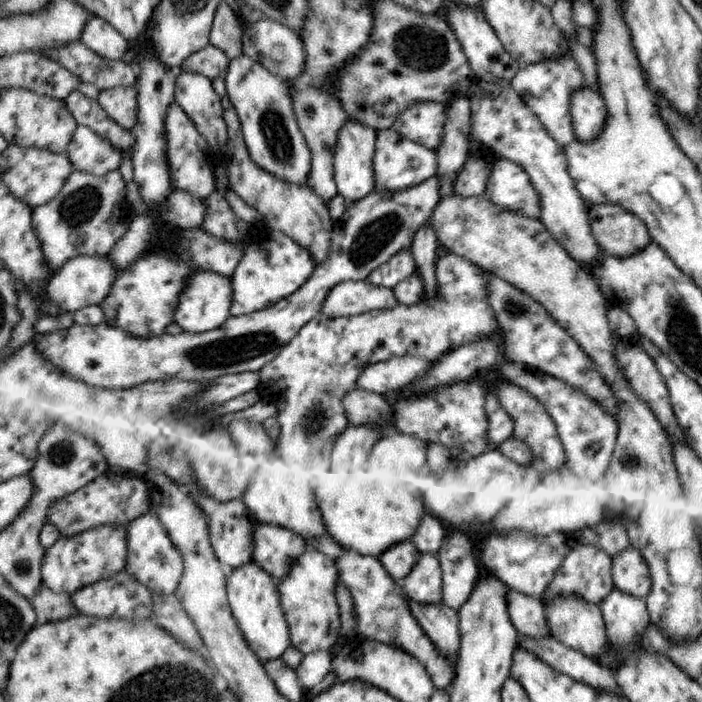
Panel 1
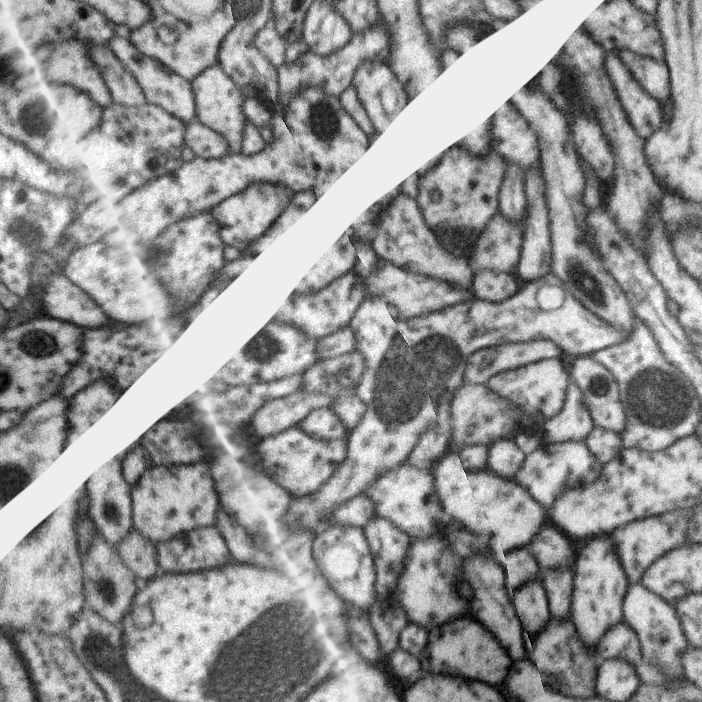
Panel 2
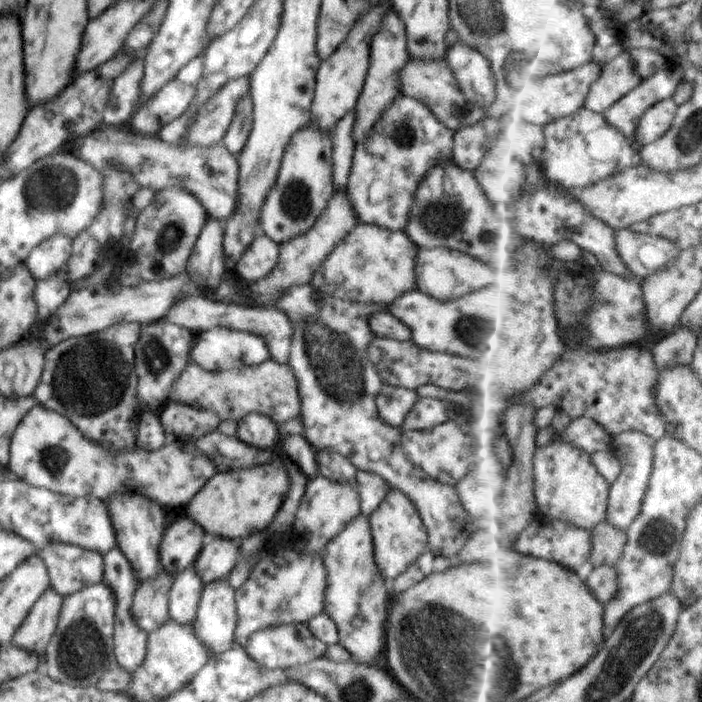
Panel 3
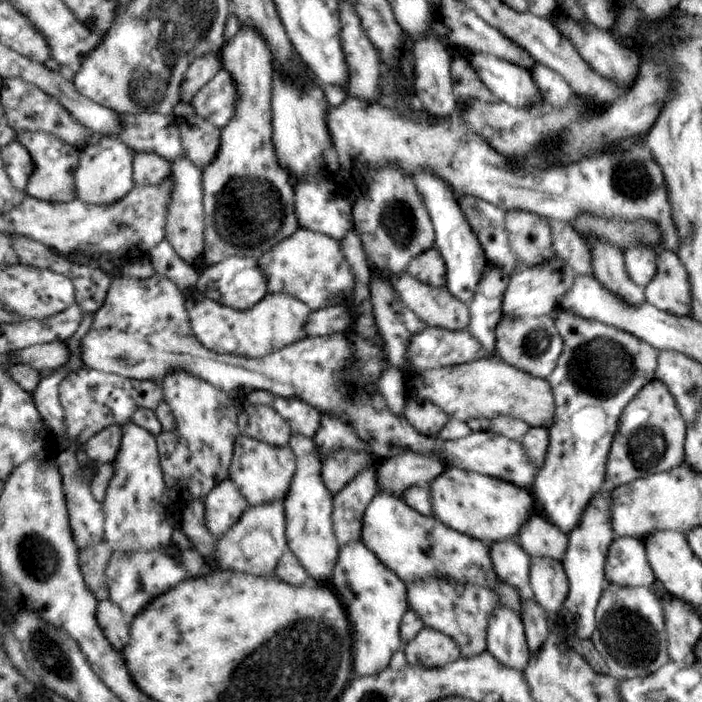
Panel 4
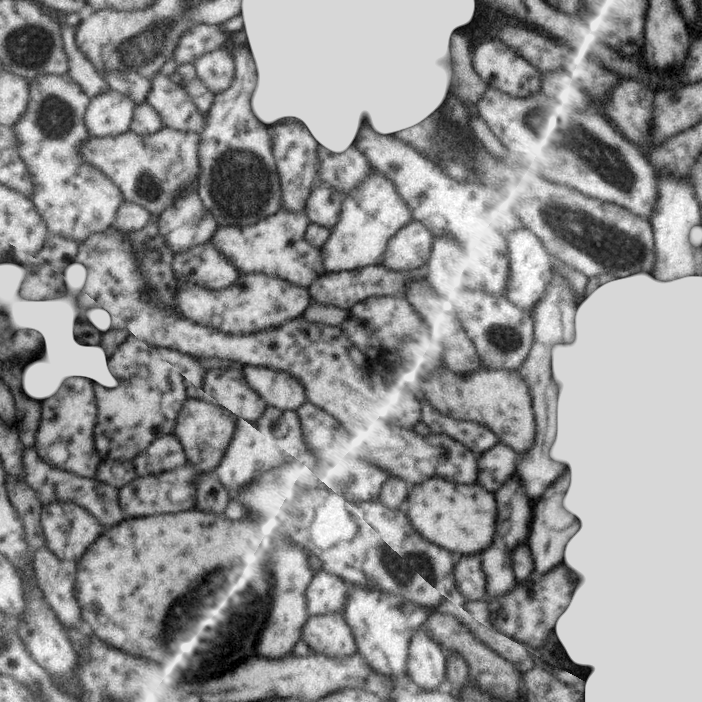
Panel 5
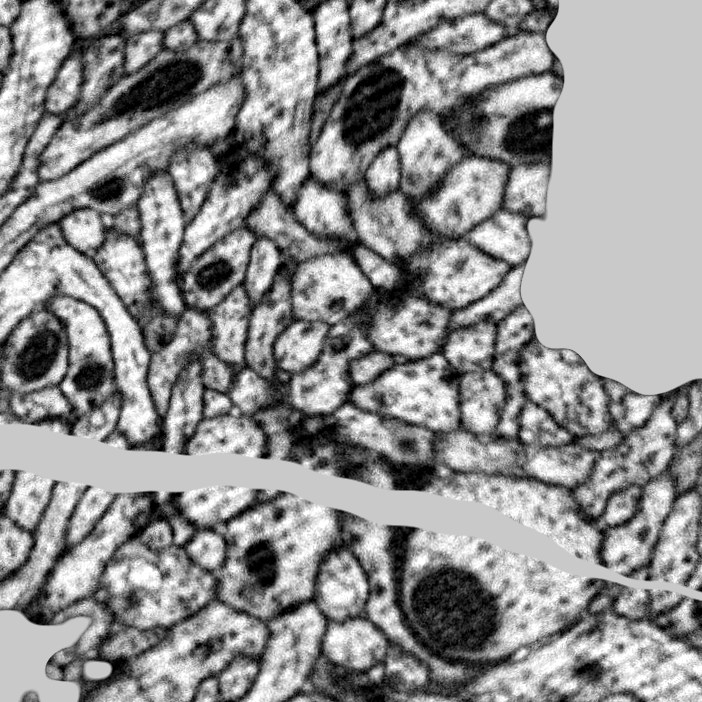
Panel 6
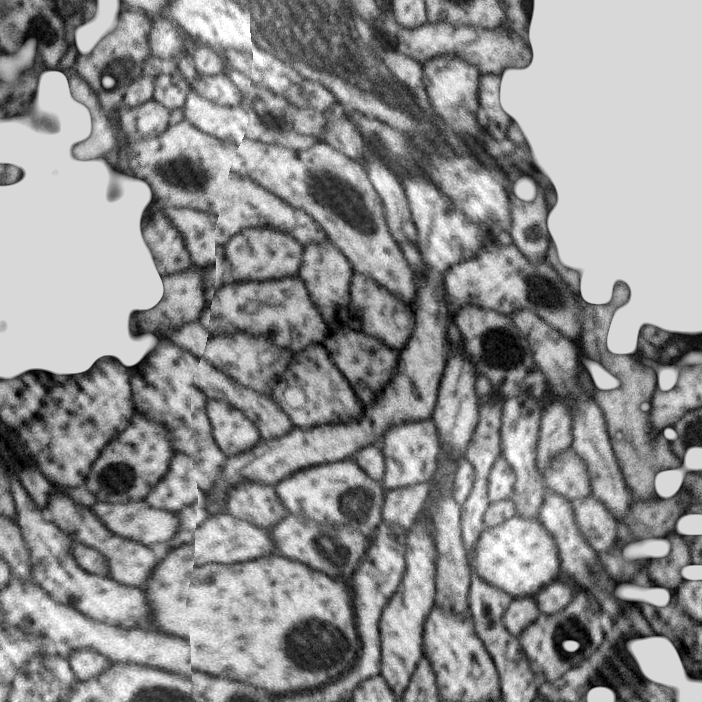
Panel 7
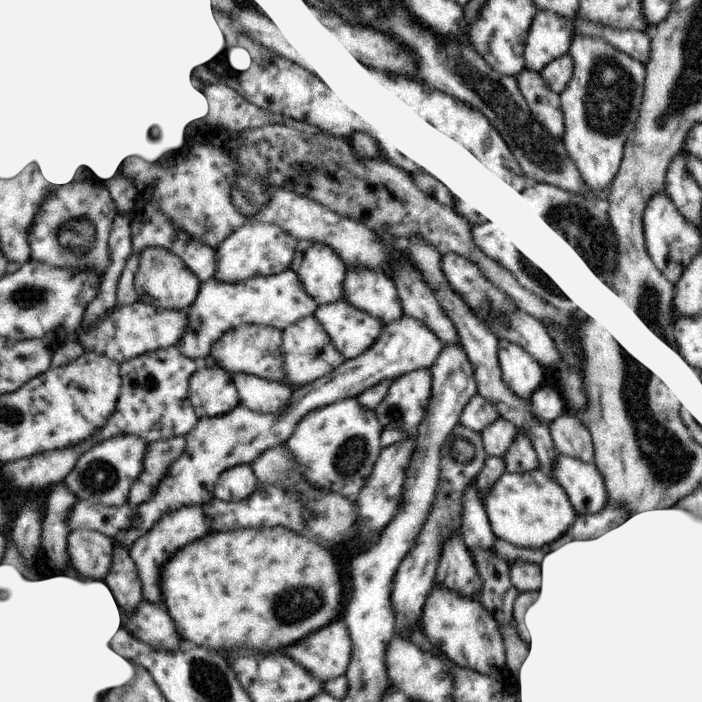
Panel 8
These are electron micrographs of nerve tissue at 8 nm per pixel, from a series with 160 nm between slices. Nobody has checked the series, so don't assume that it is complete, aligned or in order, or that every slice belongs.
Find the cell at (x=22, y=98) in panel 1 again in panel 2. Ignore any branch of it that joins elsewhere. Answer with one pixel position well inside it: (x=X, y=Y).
(x=66, y=62)

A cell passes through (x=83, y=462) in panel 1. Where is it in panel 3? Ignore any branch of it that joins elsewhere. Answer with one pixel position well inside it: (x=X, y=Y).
(x=636, y=451)

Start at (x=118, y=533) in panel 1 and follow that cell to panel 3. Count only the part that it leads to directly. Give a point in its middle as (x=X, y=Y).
(x=568, y=488)

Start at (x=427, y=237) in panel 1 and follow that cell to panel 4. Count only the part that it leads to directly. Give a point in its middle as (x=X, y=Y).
(x=432, y=61)

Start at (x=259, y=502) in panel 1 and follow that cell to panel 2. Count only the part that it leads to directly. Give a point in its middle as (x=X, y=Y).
(x=402, y=496)

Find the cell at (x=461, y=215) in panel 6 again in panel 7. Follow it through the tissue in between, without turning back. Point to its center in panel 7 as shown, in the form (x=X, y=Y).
(x=208, y=239)

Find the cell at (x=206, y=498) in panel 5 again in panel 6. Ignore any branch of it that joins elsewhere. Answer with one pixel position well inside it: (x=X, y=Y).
(x=515, y=331)

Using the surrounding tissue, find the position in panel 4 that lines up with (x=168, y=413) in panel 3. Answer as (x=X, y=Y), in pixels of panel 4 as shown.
(x=522, y=407)

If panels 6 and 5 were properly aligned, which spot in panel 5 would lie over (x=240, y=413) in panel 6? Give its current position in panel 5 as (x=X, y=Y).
(x=453, y=482)

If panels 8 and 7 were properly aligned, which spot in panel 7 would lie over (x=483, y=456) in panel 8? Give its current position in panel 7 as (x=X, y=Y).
(x=484, y=513)

